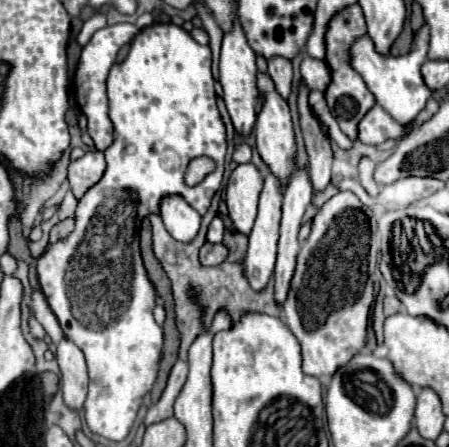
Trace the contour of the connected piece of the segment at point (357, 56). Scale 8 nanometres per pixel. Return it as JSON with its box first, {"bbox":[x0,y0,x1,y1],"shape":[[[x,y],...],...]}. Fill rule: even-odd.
{"bbox":[349,23,431,125],"shape":[[[423,23],[421,29],[415,31],[413,47],[407,55],[377,53],[375,43],[369,39],[367,33],[357,37],[349,49],[351,67],[363,77],[367,89],[375,95],[377,103],[401,125],[409,125],[419,115],[419,111],[425,109],[425,103],[431,97],[431,91],[429,87],[425,87],[425,81],[421,77],[421,65],[427,61],[427,47],[429,47],[429,27],[427,23]]]}

